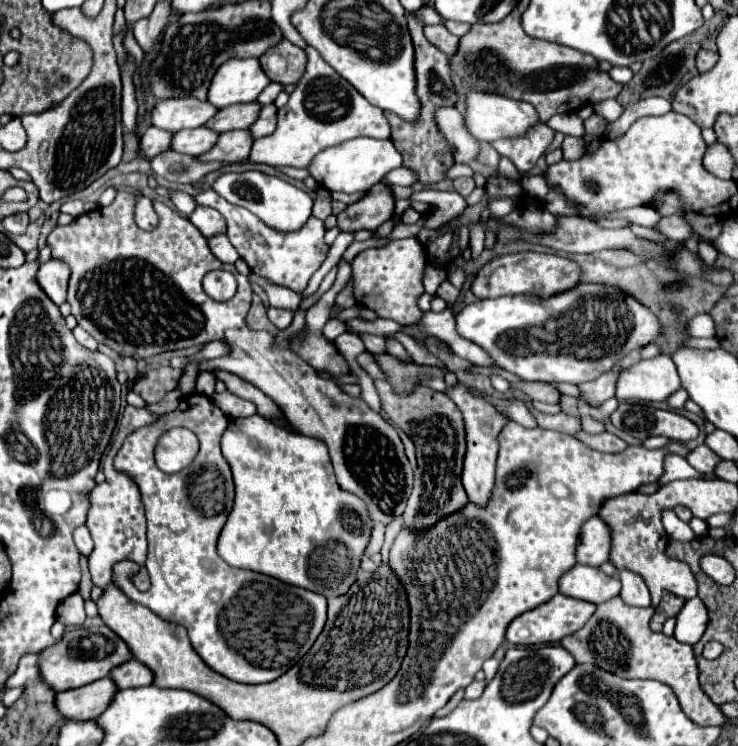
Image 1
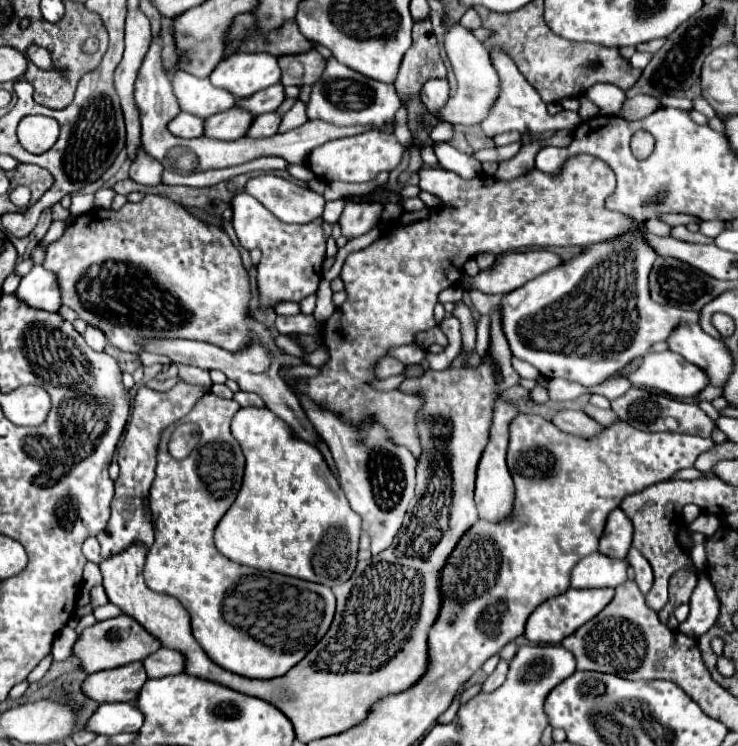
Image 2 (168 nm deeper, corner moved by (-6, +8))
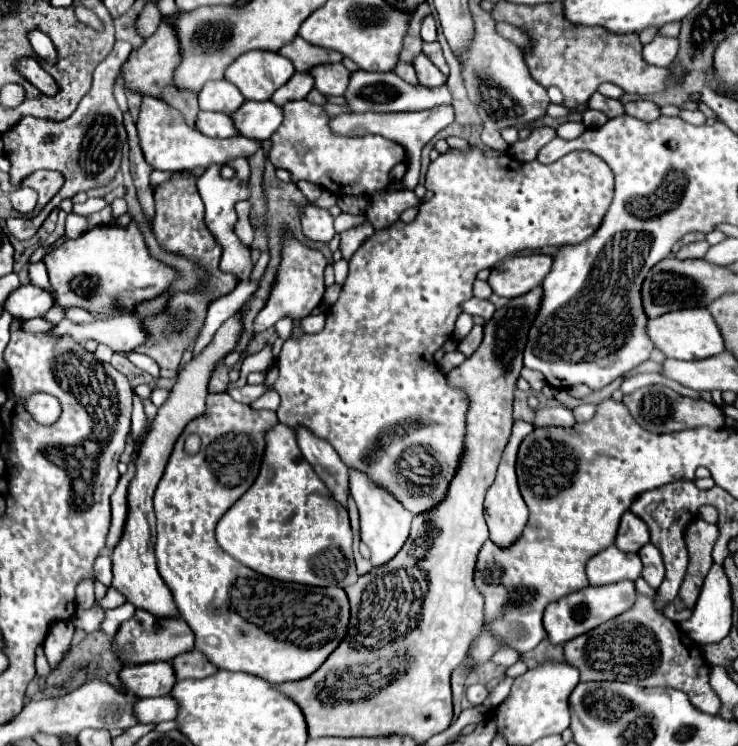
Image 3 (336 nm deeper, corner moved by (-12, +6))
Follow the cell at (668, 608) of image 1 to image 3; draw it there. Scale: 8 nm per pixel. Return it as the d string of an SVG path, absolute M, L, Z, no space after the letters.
M696 519L686 529L686 545L690 553L690 565L680 587L678 597L674 599L676 609L692 609L698 601L704 577L712 567L712 547L718 539L718 527L702 519Z

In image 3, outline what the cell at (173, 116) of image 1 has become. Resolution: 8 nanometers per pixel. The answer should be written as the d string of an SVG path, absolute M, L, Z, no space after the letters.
M226 79L210 81L202 87L198 95L198 103L202 111L220 111L220 113L232 113L242 107L244 95L238 91L236 85L228 83Z

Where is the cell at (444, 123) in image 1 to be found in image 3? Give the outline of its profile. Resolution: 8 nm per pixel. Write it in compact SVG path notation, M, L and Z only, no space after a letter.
M418 53L418 55L414 57L412 65L414 65L414 69L416 69L416 75L418 75L418 81L420 81L420 83L424 83L424 85L428 85L428 87L436 87L436 85L446 83L446 77L432 65L432 61L430 61L426 55Z

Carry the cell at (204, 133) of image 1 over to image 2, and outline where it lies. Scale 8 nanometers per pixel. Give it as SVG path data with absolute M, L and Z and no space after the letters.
M232 107L228 111L222 111L222 113L216 113L214 117L204 119L204 129L206 129L204 135L222 139L222 141L240 139L240 137L244 137L252 119L254 119L254 115L250 115L248 111Z

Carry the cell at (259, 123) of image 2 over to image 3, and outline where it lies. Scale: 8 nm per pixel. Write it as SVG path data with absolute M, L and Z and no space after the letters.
M292 101L284 105L284 121L278 131L270 137L272 141L272 163L274 167L286 169L290 173L290 181L310 181L326 191L338 195L354 195L364 197L368 201L365 216L374 229L386 229L400 219L405 210L419 203L413 191L392 191L390 189L390 169L396 163L406 159L406 151L402 145L380 137L380 135L362 135L362 137L346 137L336 135L330 129L330 117L322 105L314 105L310 101Z

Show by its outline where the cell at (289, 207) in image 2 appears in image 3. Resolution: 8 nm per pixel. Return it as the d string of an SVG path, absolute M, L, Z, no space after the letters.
M306 205L302 209L302 233L310 241L318 243L330 243L332 237L336 235L334 225L332 225L332 215L326 209L318 209L314 205Z

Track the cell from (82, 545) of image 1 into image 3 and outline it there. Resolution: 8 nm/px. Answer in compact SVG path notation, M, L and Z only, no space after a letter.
M106 553L100 555L94 563L94 579L104 583L106 587L112 585L112 563L110 563L110 557Z

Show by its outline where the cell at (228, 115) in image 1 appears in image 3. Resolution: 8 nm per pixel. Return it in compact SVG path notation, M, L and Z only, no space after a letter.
M296 73L292 79L272 95L272 101L278 105L296 101L296 99L306 99L306 95L314 89L314 79L310 73Z

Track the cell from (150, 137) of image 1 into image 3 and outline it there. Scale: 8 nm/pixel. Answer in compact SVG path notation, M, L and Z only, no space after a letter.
M200 111L198 113L198 131L208 137L232 137L240 135L236 131L236 125L232 123L230 115L224 113L212 113L212 111Z

